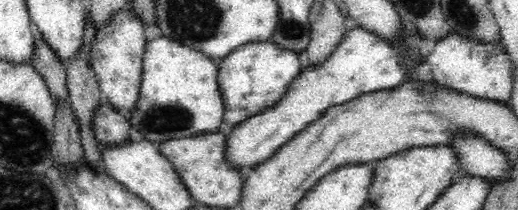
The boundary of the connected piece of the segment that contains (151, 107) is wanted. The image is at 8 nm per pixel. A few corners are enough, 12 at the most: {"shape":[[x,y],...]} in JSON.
{"shape":[[148,41],[126,119],[152,142],[218,132],[216,60]]}

